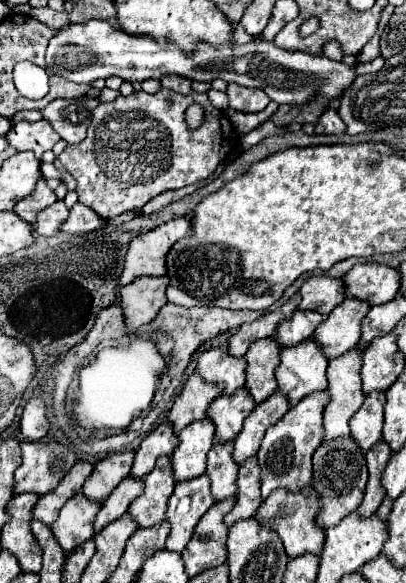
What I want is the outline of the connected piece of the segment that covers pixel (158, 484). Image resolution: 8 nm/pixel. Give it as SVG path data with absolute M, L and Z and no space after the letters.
M171 458L157 460L153 472L145 476L145 492L129 506L129 514L147 528L165 520L167 500L175 488Z

